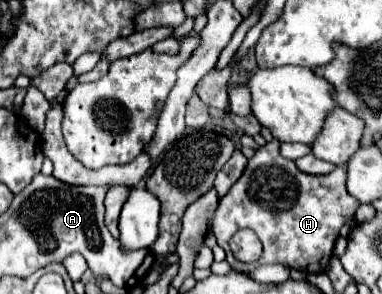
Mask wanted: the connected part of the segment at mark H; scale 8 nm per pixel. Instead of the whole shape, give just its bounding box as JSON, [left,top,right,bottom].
[213,140,359,272]

